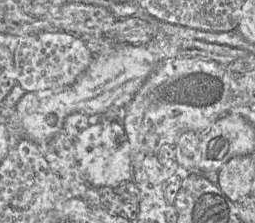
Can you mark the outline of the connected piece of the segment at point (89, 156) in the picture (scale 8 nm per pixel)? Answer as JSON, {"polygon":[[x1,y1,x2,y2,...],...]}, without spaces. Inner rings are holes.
{"polygon":[[100,119,82,131,74,145,79,169,92,187,115,188,123,182,133,181,132,153,123,124]]}

